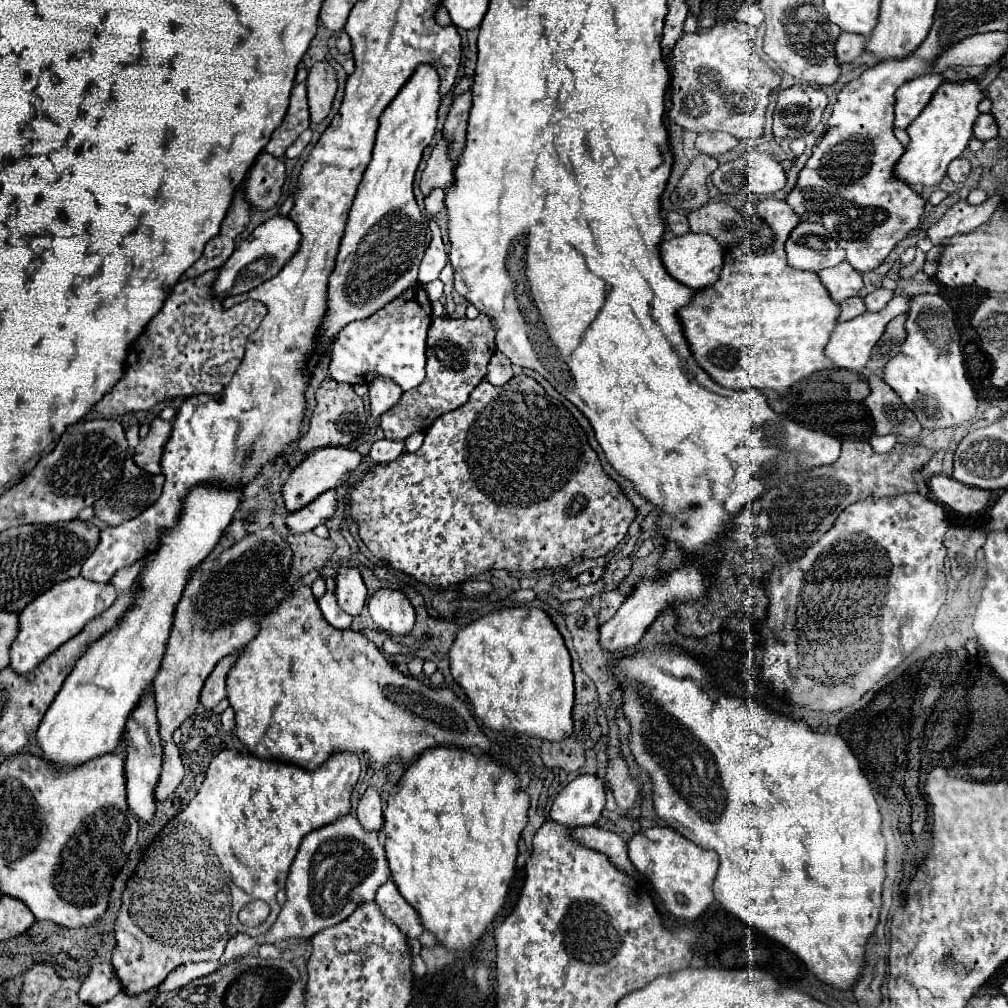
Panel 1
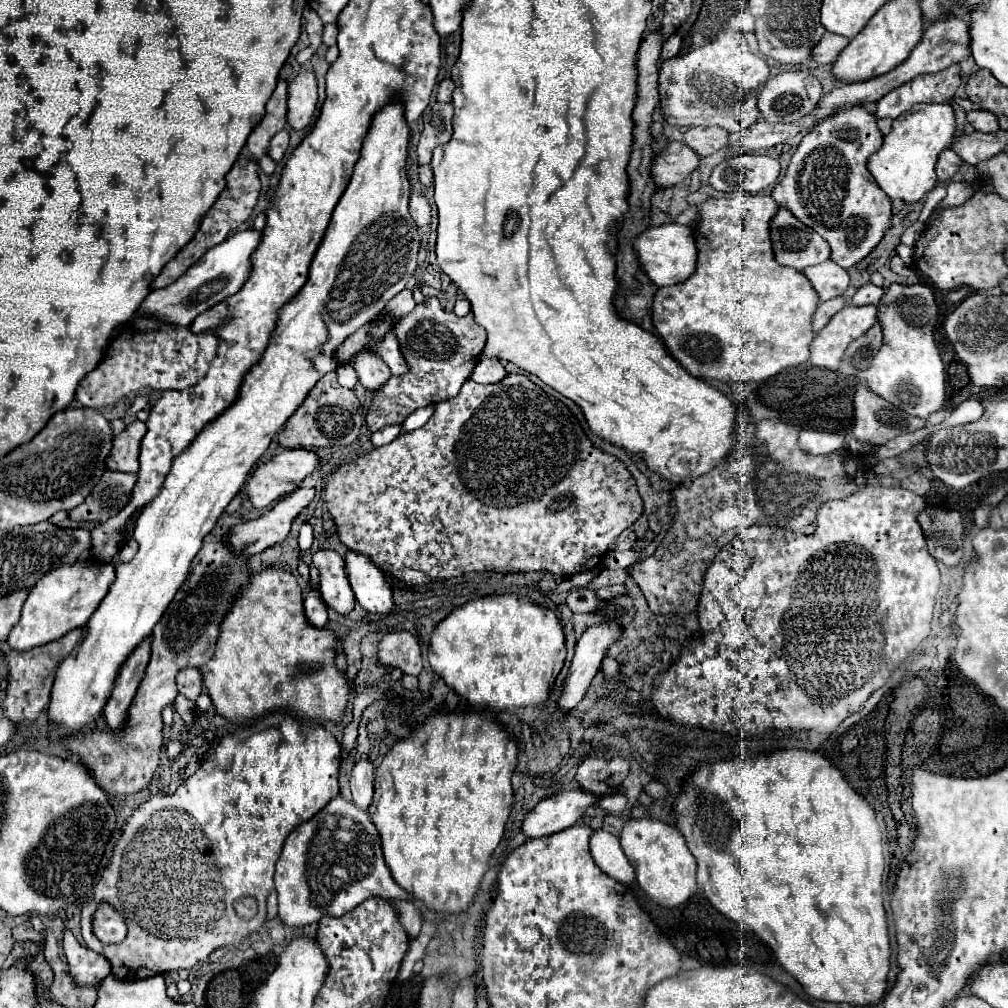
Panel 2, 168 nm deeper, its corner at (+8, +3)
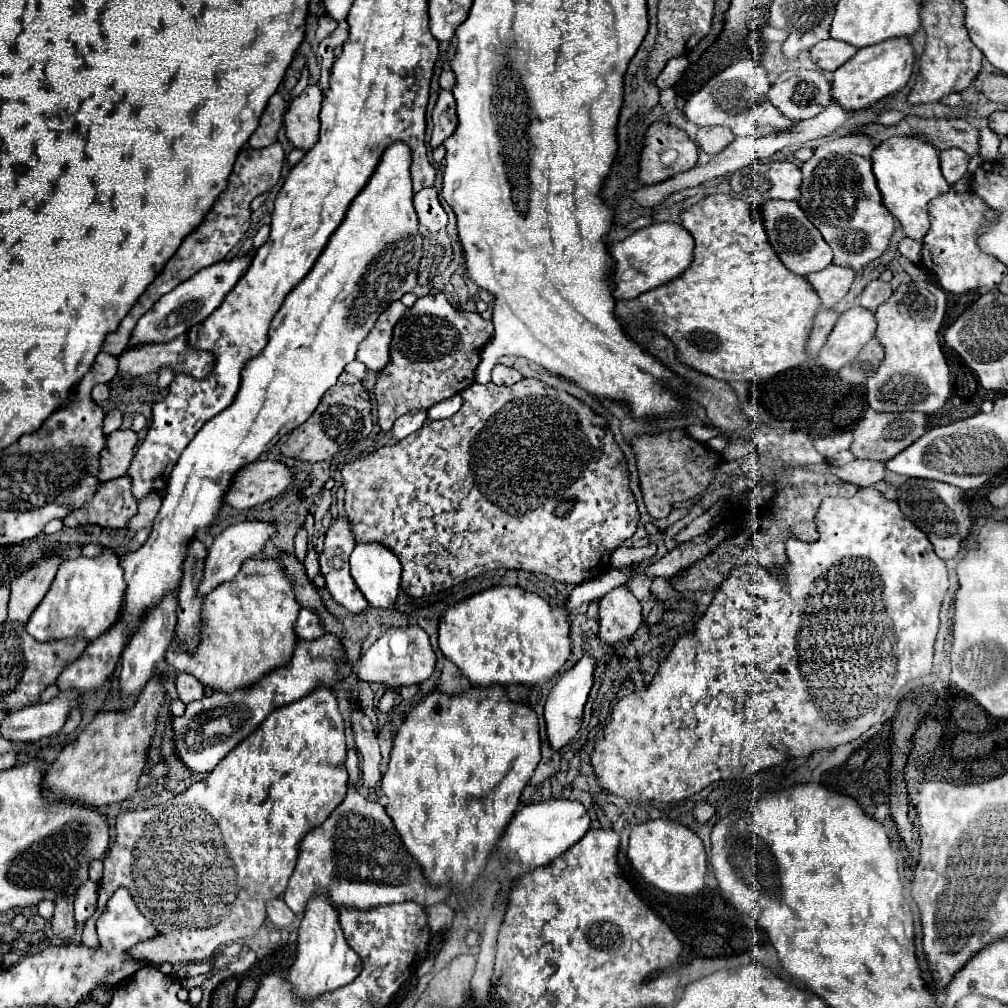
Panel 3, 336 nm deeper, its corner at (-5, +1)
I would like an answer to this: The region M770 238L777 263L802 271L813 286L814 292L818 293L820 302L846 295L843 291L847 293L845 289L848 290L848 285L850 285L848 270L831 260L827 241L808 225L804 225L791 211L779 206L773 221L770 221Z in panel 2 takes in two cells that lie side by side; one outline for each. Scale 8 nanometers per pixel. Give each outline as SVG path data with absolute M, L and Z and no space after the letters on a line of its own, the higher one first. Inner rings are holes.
M780 206L770 221L770 238L775 260L781 266L803 271L809 266L823 264L831 257L827 241Z
M831 258L820 265L809 266L802 272L809 279L814 292L818 293L820 302L827 301L832 297L845 296L845 289L850 285L848 270L837 265Z

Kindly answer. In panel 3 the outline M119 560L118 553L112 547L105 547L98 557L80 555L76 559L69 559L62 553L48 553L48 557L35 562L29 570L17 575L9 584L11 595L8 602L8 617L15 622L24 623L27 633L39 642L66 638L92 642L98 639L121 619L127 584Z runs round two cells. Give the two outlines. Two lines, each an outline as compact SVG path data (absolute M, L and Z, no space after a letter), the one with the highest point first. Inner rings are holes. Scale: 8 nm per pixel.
M105 547L98 557L86 557L84 555L80 555L76 559L64 557L54 580L52 580L50 590L25 624L26 631L31 638L39 642L66 638L79 638L92 642L115 626L121 619L123 600L127 591L127 584L119 560L118 553L112 547Z
M48 553L48 557L41 558L39 562L30 566L29 570L13 579L9 584L11 595L8 602L8 617L10 620L24 624L28 622L34 609L50 590L62 560L64 560L62 553Z

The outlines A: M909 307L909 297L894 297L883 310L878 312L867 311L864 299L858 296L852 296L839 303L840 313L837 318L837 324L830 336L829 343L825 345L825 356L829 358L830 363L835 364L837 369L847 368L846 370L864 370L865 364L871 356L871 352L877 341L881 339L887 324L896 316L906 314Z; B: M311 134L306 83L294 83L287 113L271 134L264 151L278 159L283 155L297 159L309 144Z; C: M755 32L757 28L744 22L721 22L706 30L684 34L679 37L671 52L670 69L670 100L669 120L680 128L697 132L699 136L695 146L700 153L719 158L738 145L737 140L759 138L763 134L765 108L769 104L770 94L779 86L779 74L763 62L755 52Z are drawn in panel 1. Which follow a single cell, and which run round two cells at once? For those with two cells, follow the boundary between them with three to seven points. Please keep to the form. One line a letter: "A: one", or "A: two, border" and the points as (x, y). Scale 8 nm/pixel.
A: two, border (866, 311), (852, 317), (838, 323)
B: two, border (309, 129), (306, 129), (285, 150), (285, 154)
C: two, border (699, 134), (702, 131), (719, 130), (729, 133), (736, 140)

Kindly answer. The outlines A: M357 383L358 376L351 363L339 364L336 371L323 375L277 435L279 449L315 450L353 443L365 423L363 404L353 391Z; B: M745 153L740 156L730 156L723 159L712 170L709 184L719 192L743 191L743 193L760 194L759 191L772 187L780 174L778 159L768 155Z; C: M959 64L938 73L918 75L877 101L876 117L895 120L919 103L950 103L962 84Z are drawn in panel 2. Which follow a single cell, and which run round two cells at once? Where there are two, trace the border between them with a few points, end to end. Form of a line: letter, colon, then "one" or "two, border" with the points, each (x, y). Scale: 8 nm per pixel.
A: two, border (336, 371), (337, 381), (343, 386), (353, 389)
B: one
C: one

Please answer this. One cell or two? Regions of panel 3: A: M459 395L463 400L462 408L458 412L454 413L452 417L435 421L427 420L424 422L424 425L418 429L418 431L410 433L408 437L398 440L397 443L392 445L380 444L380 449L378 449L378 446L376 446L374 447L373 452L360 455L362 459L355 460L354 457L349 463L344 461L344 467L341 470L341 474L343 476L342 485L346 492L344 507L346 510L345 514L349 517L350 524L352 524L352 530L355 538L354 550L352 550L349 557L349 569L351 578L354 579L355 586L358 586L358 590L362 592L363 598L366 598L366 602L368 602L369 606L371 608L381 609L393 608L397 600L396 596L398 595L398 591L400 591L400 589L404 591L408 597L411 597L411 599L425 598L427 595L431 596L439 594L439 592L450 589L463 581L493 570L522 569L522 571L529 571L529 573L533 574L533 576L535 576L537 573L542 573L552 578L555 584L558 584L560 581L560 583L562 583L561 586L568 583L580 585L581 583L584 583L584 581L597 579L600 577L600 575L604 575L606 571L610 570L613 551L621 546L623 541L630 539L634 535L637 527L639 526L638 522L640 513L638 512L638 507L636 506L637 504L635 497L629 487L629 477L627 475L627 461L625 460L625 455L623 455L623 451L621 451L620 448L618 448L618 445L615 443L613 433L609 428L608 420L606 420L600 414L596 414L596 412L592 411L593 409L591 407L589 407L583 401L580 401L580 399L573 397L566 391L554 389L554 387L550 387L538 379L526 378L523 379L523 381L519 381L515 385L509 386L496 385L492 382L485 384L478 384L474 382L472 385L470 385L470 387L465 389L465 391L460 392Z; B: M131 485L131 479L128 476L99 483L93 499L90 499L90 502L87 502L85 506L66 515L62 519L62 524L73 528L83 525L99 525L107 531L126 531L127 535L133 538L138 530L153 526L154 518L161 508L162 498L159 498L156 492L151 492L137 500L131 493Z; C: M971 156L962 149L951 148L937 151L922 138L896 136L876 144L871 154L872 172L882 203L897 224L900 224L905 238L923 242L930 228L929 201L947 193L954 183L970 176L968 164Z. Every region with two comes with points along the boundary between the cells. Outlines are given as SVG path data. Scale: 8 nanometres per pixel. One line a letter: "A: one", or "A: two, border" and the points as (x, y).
A: two, border (355, 543), (375, 541), (386, 546), (399, 560), (401, 566), (400, 588)
B: two, border (138, 500), (138, 509), (128, 522), (126, 531)
C: two, border (939, 152), (937, 154), (939, 169), (943, 178), (951, 185)

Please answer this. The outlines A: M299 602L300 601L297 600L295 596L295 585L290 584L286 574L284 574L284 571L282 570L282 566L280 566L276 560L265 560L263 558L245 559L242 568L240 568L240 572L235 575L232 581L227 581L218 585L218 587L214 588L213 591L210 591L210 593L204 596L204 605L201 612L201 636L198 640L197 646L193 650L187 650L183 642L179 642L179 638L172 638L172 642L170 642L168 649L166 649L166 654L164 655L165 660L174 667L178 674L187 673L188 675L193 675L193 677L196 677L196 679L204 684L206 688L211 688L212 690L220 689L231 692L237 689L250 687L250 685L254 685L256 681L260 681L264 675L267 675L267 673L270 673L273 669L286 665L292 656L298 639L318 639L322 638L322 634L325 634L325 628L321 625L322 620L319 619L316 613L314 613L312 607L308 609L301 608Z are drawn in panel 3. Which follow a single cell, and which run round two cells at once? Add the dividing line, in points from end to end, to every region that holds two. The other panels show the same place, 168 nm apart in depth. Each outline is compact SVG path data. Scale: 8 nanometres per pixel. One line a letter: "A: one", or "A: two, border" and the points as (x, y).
A: two, border (301, 608), (293, 623), (293, 632), (298, 638)

